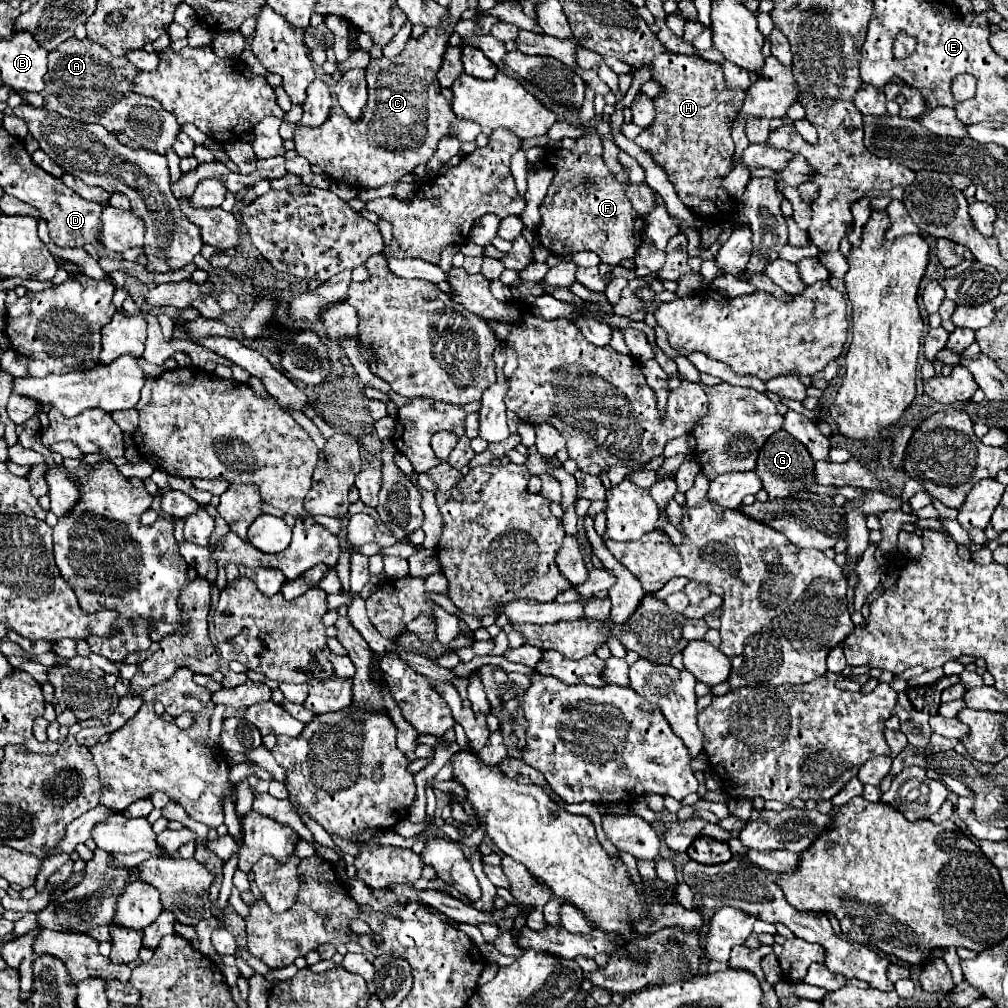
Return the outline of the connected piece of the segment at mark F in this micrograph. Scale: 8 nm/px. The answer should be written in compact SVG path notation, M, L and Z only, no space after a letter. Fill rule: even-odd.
M598 134L582 136L576 140L572 150L550 150L544 158L558 172L540 204L542 224L538 228L538 240L550 252L558 256L568 256L580 250L590 250L600 256L604 264L616 266L622 260L634 258L636 250L644 238L644 218L632 208L624 186L618 184L602 158L602 142ZM584 178L594 180L584 194Z

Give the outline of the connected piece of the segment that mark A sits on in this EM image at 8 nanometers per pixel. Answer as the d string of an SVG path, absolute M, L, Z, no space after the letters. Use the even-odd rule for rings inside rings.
M68 38L54 52L48 54L48 72L44 76L44 108L68 116L78 122L92 122L104 126L108 132L130 148L148 148L164 154L176 140L180 128L172 114L168 114L154 98L142 98L132 90L132 82L140 74L128 58L116 58L104 46L84 38Z

